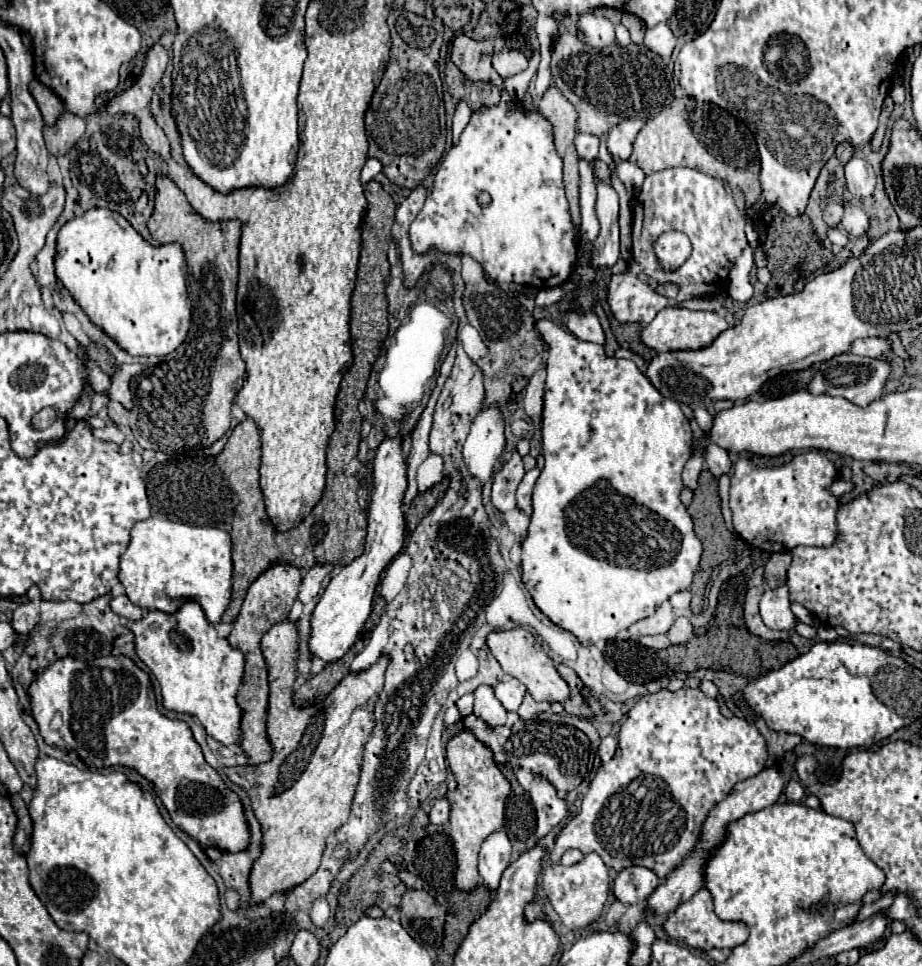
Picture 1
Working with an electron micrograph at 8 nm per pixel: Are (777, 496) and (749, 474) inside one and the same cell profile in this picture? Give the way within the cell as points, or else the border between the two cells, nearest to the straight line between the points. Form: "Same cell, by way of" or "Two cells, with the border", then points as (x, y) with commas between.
Same cell, by way of (768, 483)

